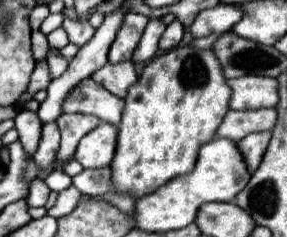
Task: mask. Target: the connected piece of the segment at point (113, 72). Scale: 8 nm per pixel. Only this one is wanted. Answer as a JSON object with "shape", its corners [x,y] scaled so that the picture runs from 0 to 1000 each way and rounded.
{"shape":[[[429,257],[422,274],[366,274],[352,283],[338,308],[317,316],[345,359],[359,359],[380,392],[408,401],[408,409],[436,409],[443,401],[443,376],[456,359],[477,350],[477,308],[470,308],[470,283],[456,257]]]}

